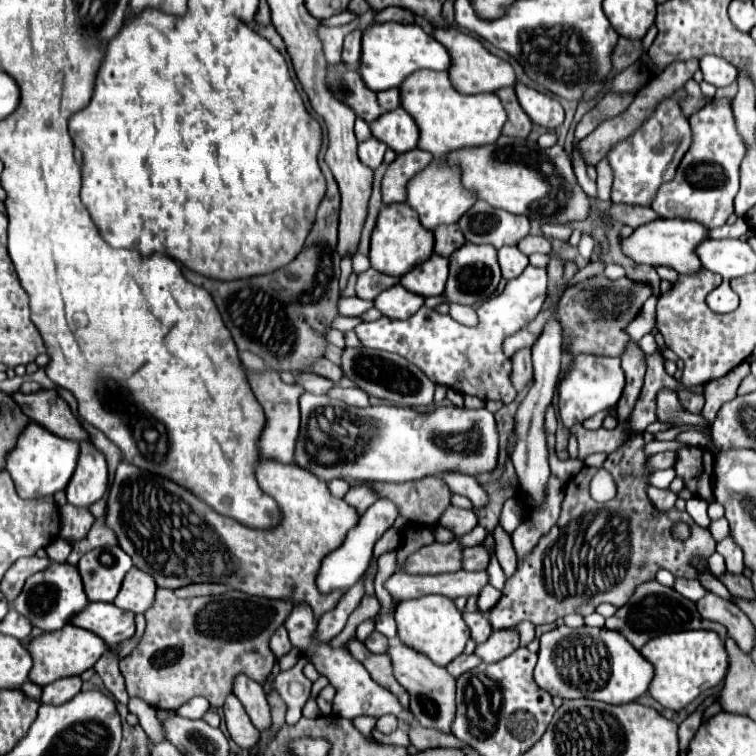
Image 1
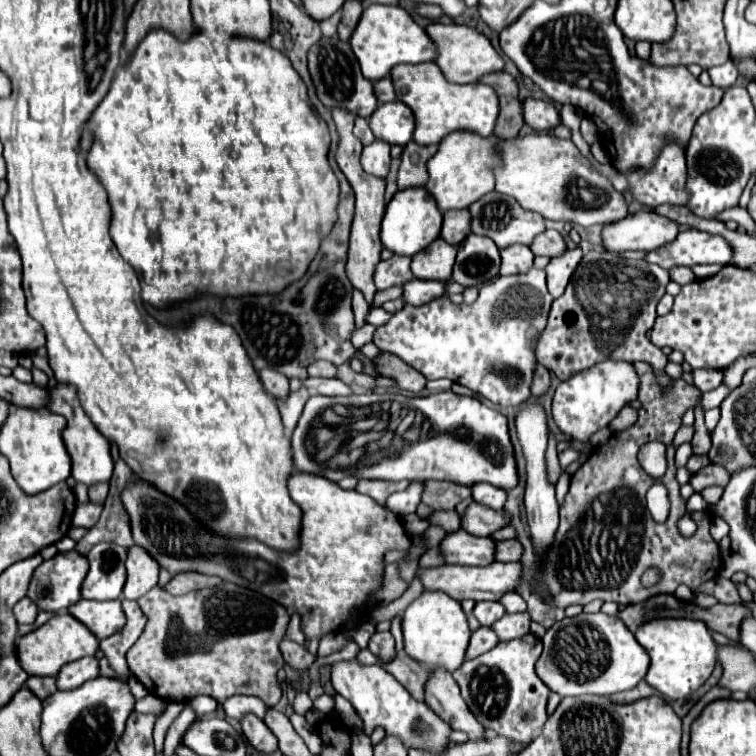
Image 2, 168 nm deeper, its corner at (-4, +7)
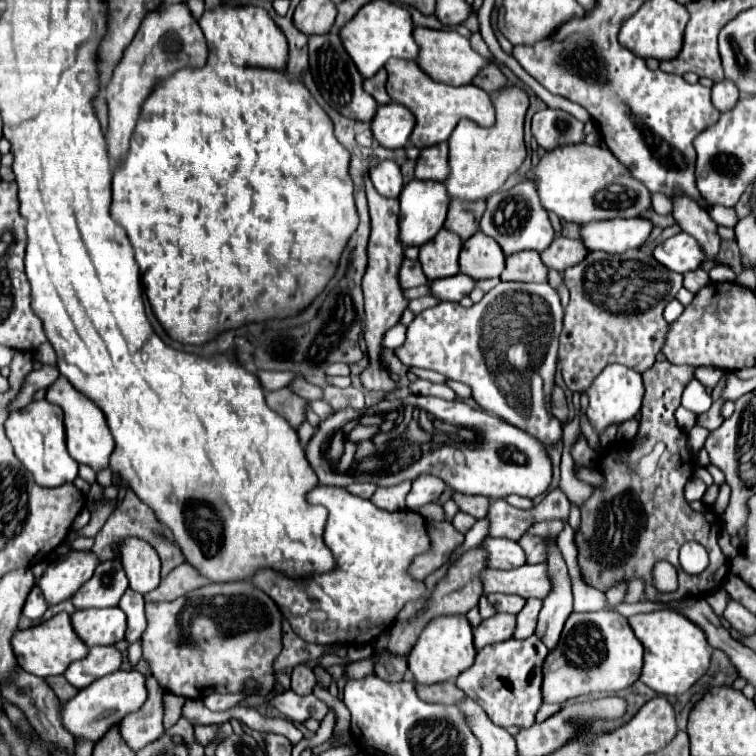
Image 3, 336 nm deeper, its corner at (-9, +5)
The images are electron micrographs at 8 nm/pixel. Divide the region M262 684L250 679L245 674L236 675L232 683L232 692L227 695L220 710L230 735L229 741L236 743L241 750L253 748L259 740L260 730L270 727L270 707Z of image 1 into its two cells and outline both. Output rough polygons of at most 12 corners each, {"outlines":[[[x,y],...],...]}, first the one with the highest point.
{"outlines":[[[236,675],[232,693],[257,729],[270,727],[262,684]],[[234,693],[227,695],[220,713],[229,741],[243,751],[258,743],[253,725]]]}

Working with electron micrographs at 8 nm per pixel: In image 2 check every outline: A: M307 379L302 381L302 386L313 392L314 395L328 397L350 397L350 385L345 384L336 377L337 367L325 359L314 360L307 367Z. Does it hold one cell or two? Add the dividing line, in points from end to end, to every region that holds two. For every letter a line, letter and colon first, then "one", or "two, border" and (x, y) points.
A: two, border (308, 377), (322, 377), (335, 377)

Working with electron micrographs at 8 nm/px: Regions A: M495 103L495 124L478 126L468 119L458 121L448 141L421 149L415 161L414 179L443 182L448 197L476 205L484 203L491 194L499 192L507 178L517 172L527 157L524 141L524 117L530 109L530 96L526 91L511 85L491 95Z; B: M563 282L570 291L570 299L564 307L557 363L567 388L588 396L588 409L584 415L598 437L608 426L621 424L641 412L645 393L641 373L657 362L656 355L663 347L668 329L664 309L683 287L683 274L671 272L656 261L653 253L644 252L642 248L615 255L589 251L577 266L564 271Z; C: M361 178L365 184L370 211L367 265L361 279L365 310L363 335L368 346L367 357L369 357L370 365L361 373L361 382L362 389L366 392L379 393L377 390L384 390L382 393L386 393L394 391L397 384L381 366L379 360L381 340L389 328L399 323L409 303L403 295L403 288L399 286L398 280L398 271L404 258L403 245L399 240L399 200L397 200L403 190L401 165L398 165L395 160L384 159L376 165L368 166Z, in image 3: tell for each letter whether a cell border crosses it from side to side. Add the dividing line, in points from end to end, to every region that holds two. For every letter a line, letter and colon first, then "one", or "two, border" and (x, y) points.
A: two, border (447, 141), (448, 172), (444, 182)
B: two, border (640, 373), (622, 363), (609, 363), (582, 391)
C: two, border (367, 169), (373, 187), (383, 196), (396, 199)

